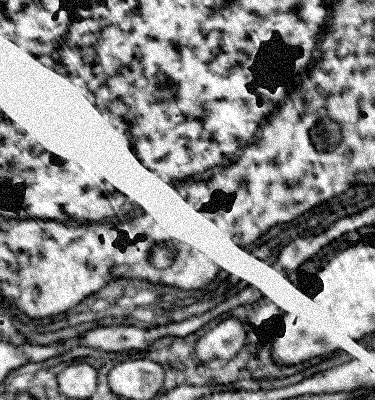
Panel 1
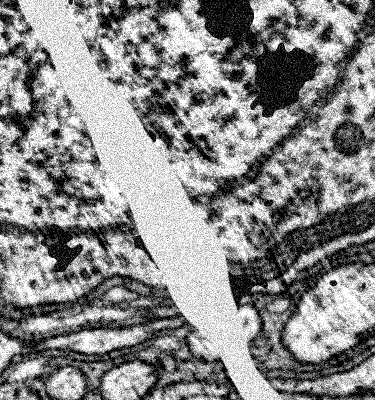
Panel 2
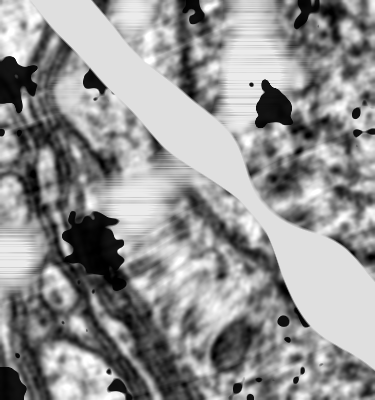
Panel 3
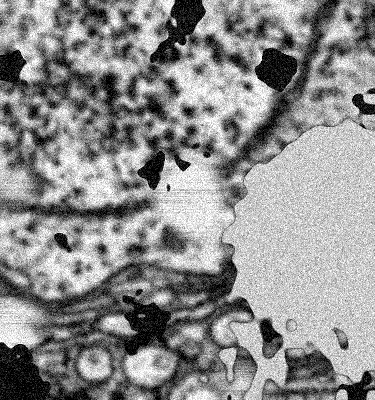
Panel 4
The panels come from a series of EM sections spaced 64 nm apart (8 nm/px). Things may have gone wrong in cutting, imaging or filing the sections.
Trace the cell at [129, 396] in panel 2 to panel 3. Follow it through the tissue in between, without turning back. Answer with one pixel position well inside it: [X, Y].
[9, 205]

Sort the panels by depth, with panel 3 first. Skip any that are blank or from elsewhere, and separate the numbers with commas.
3, 1, 4, 2

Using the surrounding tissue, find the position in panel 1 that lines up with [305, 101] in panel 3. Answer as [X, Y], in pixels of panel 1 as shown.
[138, 85]

